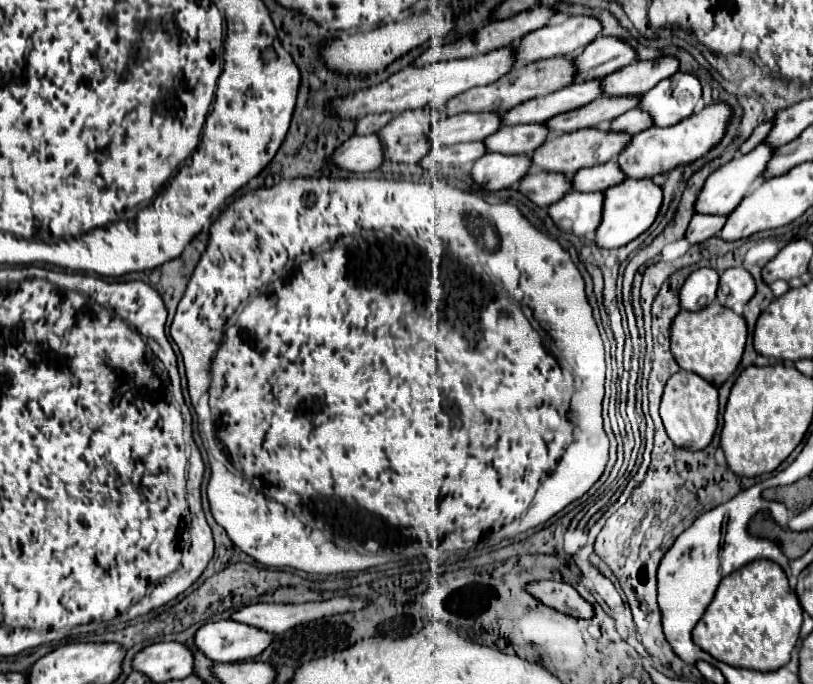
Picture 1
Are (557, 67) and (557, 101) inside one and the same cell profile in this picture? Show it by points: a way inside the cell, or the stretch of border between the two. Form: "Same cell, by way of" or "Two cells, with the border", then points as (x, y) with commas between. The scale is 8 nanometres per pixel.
Two cells, with the border (501, 115), (515, 108), (518, 104), (522, 104), (522, 102), (557, 92), (560, 88), (565, 88), (568, 84), (573, 83)

